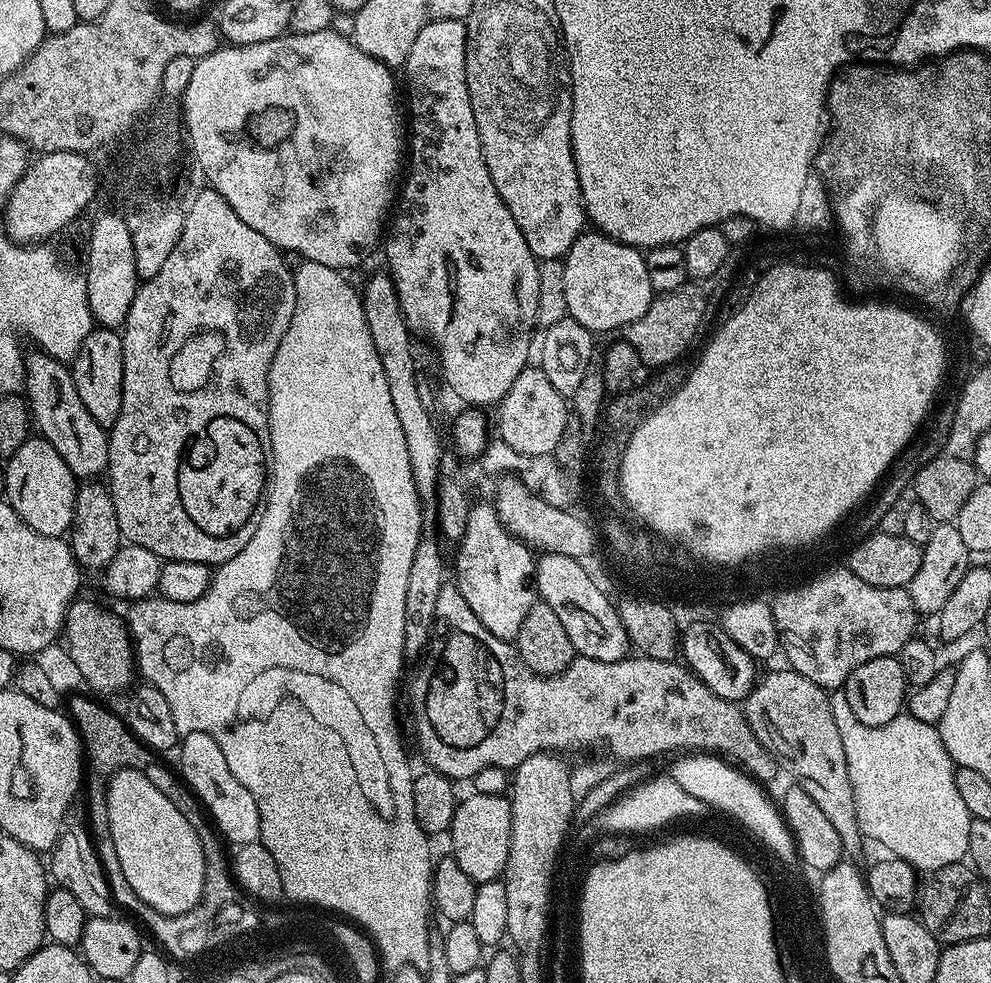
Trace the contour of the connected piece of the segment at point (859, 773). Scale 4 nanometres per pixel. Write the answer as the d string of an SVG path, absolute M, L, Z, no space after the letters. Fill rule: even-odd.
M843 689L833 691L829 699L834 721L842 737L862 834L867 839L880 842L895 859L906 861L924 874L935 874L944 866L961 863L967 857L973 816L956 787L956 765L942 742L939 729L907 712L901 712L886 726L866 726L858 722Z

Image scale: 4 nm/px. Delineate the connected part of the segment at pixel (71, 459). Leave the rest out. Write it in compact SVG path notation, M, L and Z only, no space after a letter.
M42 350L29 351L24 357L24 387L31 423L35 431L43 436L58 454L62 454L62 462L70 466L70 470L78 478L96 478L108 466L108 432L90 418L90 410L82 406L82 398L78 398L78 390L74 386L72 369L63 360L47 356Z

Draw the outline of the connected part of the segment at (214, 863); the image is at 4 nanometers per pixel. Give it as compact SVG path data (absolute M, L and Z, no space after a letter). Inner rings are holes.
M216 834L211 835L203 837L204 857L208 867L208 883L204 885L204 899L196 905L193 911L187 912L185 916L167 916L150 906L146 906L146 902L142 902L142 898L138 898L138 894L134 894L134 890L130 890L130 882L126 882L126 874L122 874L122 866L120 864L107 864L104 868L104 876L107 878L108 885L112 891L113 901L119 907L121 904L125 908L125 910L123 909L125 913L133 912L133 914L128 914L133 917L140 916L141 921L139 920L139 923L145 929L148 927L156 935L157 942L161 944L159 947L169 957L172 957L175 952L180 952L180 932L184 932L184 928L200 928L200 932L208 932L208 920L212 920L212 916L216 916L216 908L220 908L220 900L224 900L224 896L232 896L232 892L228 892L228 879L230 878L229 857L227 855L224 857L223 850L216 848L219 844L222 844L221 837Z

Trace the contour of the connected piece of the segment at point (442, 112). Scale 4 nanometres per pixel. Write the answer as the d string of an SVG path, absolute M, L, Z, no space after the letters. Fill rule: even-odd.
M440 18L429 19L428 23L422 26L422 30L418 30L418 38L414 38L414 46L410 46L410 58L406 58L406 62L402 65L402 73L404 72L404 80L402 76L402 84L408 87L408 116L412 119L412 136L410 132L410 143L406 148L406 175L402 180L402 187L398 192L398 203L394 208L394 215L390 220L390 227L387 229L386 235L382 240L382 252L384 248L384 260L386 271L392 277L396 293L398 294L398 302L402 306L402 314L406 318L409 329L417 337L425 336L430 343L436 347L436 356L440 359L440 372L444 375L444 380L448 383L447 391L455 396L457 401L465 402L465 405L475 406L477 409L487 409L487 404L492 406L499 405L503 400L504 395L510 390L510 386L514 386L514 378L518 378L518 374L522 374L524 368L529 367L530 360L528 360L528 351L533 351L534 336L532 340L532 331L536 328L536 311L540 308L540 268L536 255L532 252L530 246L526 246L526 238L522 238L522 230L518 230L518 222L514 222L514 214L510 214L510 210L506 210L506 202L502 202L502 194L498 194L498 186L494 186L494 178L490 178L490 170L486 166L486 158L482 154L482 142L478 138L478 125L474 123L474 106L470 106L470 90L466 90L466 30L468 29L467 23L464 20L455 20L454 18Z

